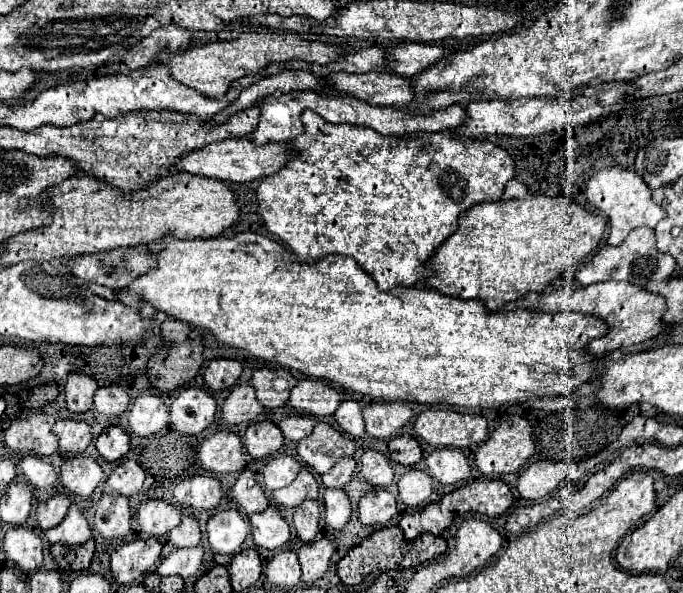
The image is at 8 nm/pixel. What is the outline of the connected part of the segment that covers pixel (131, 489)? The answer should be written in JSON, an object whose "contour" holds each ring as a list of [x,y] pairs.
{"contour":[[[121,460],[111,476],[105,480],[105,492],[119,492],[121,496],[133,496],[141,490],[145,480],[143,468],[135,460]]]}

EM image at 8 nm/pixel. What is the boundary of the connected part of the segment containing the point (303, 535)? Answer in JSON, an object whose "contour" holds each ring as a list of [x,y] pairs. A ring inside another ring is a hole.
{"contour":[[[305,500],[301,506],[297,506],[293,516],[295,530],[303,542],[313,542],[319,532],[319,504],[317,500]]]}

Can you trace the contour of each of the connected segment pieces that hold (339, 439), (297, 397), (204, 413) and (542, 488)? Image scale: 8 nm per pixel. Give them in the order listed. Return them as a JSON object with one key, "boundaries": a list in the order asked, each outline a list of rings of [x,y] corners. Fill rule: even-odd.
{"boundaries":[[[[317,422],[313,432],[297,442],[297,454],[315,474],[325,474],[341,456],[353,456],[355,444],[329,422]]],[[[305,378],[297,382],[297,386],[291,390],[289,396],[289,404],[297,412],[317,416],[317,418],[331,416],[337,410],[339,402],[341,396],[337,390],[329,388],[321,380],[305,380]]],[[[183,388],[171,402],[171,424],[181,434],[199,434],[215,418],[215,398],[203,388]]],[[[533,462],[517,478],[517,490],[525,500],[543,500],[569,482],[571,466],[565,462]]]]}

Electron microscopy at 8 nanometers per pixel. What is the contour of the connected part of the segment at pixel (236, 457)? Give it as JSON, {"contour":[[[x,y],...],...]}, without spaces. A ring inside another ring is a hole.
{"contour":[[[221,430],[209,436],[199,450],[201,466],[213,474],[229,474],[241,472],[247,466],[245,446],[241,438],[233,432]]]}

